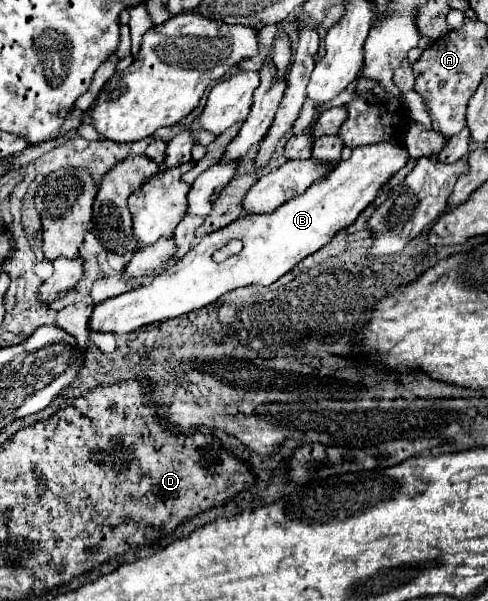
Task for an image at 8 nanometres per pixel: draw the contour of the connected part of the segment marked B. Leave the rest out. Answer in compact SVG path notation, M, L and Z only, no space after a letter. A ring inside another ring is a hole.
M409 126L399 134L393 136L391 140L385 142L377 142L377 144L369 144L369 146L359 146L353 150L349 160L341 160L333 174L329 174L323 182L319 182L317 186L311 186L305 194L285 202L283 206L279 206L277 210L269 212L269 214L247 214L243 218L237 218L235 222L231 222L229 226L201 238L177 264L173 264L171 268L167 268L163 274L155 276L151 284L147 286L139 286L131 292L125 292L121 296L115 298L107 298L105 302L97 304L91 316L91 324L89 328L95 332L113 332L113 334L123 334L123 332L133 332L141 326L159 322L159 320L167 320L167 318L177 318L183 316L191 310L199 310L211 302L215 302L219 296L223 296L225 292L231 292L235 288L241 286L269 286L275 280L279 280L283 274L287 274L295 264L299 264L303 258L315 254L319 248L323 248L325 244L329 244L333 240L333 236L345 228L349 228L357 216L369 206L373 204L373 200L379 196L379 192L383 190L383 186L407 164L409 160L409 152L405 148L405 134L407 134ZM231 240L241 240L243 248L241 252L225 258L223 262L215 262L213 254L217 250L221 250L223 246L227 246Z

